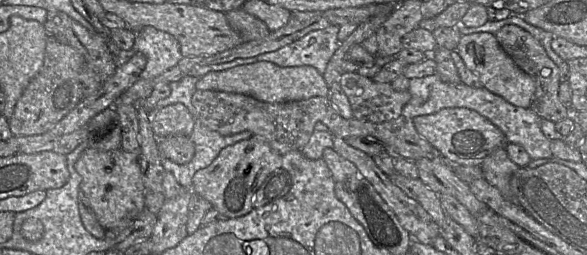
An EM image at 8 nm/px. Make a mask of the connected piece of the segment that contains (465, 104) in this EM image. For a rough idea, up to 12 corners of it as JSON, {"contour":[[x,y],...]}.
{"contour":[[410,79],[402,116],[468,108],[532,160],[551,160],[543,119],[484,86]]}

